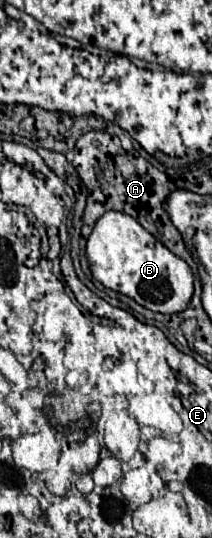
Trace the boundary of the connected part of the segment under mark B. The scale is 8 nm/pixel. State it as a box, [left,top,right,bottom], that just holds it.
[87,211,193,313]

